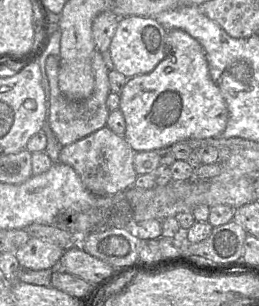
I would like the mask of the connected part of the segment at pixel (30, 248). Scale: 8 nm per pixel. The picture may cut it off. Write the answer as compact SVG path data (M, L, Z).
M30 237L29 241L16 253L21 267L35 271L56 268L64 250L48 240Z

